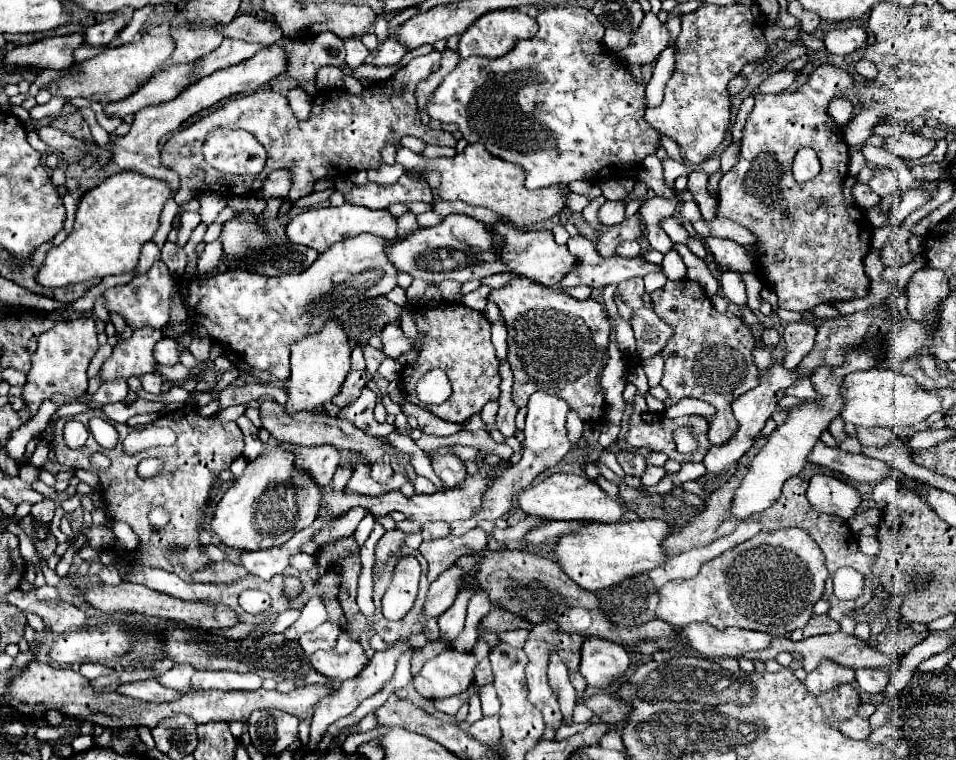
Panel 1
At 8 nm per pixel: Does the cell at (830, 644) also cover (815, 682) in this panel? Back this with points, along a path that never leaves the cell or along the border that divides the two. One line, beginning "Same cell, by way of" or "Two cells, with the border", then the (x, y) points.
Two cells, with the border (808, 673), (817, 669), (820, 663), (824, 661), (831, 661), (848, 669), (855, 670)

